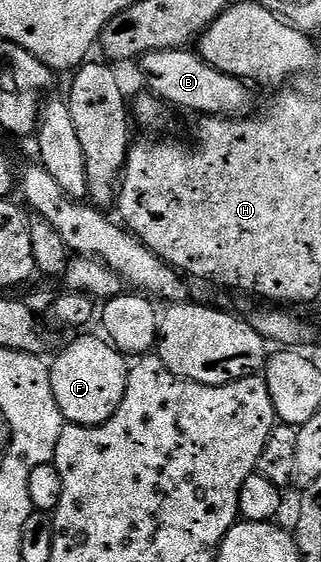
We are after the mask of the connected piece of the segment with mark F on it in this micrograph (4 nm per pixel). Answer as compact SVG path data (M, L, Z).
M91 333L80 334L83 336L73 340L56 357L55 363L50 364L51 384L53 397L57 397L57 405L67 423L96 427L117 413L125 397L129 359L106 338L87 334Z

